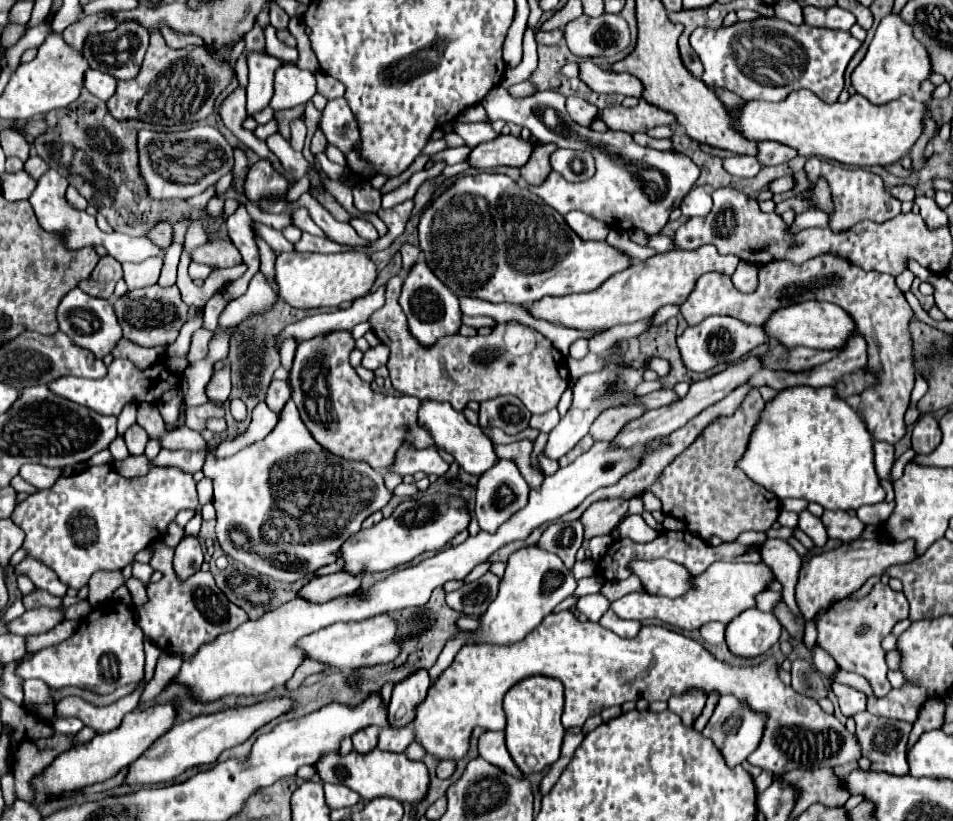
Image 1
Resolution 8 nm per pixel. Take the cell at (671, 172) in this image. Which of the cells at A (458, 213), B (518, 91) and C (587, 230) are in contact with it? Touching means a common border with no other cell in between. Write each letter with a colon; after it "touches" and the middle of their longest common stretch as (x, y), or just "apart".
A: touches (544, 201)
B: touches (518, 97)
C: touches (589, 215)

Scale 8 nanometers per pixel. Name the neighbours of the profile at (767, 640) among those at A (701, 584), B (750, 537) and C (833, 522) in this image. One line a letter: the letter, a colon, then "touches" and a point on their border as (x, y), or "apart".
A: touches (740, 614)
B: apart
C: apart

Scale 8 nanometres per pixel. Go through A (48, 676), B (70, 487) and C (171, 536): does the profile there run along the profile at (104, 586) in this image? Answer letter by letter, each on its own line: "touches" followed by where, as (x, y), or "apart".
A: touches (103, 603)
B: touches (102, 570)
C: apart

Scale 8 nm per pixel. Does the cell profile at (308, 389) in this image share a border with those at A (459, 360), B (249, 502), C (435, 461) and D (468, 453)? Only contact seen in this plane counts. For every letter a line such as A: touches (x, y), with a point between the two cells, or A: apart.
A: touches (411, 396)
B: touches (325, 447)
C: touches (394, 458)
D: touches (420, 424)

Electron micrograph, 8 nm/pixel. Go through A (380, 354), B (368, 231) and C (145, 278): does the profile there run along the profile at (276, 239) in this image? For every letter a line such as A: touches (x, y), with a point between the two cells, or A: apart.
A: apart
B: apart
C: apart

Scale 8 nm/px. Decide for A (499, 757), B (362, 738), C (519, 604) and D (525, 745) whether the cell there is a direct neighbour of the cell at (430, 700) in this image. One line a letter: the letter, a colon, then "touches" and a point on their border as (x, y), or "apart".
A: touches (495, 730)
B: apart
C: touches (515, 641)
D: touches (528, 677)

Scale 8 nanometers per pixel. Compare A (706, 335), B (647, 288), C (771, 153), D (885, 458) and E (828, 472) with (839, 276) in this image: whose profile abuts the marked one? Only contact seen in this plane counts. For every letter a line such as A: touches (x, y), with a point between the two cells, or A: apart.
A: touches (729, 316)
B: touches (698, 279)
C: apart
D: touches (884, 441)
E: touches (865, 425)

